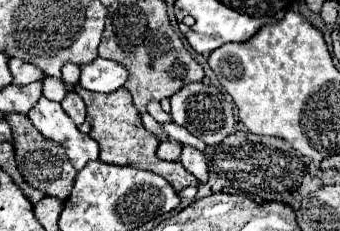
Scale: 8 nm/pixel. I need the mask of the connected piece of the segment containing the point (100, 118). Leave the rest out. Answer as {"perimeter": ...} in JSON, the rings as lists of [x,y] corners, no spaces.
{"perimeter":[[[76,84],[74,92],[80,94],[86,102],[86,108],[88,108],[86,122],[92,126],[90,138],[94,138],[100,144],[100,160],[102,162],[118,164],[118,166],[134,166],[140,170],[156,172],[156,174],[164,176],[178,192],[186,186],[200,186],[196,182],[196,178],[190,172],[186,172],[180,162],[166,162],[166,160],[160,160],[156,156],[156,148],[160,142],[156,140],[154,134],[150,134],[142,126],[140,114],[138,114],[134,102],[132,102],[132,96],[126,88],[120,88],[120,90],[110,92],[110,94],[100,94],[100,92],[84,90],[80,84]]]}

